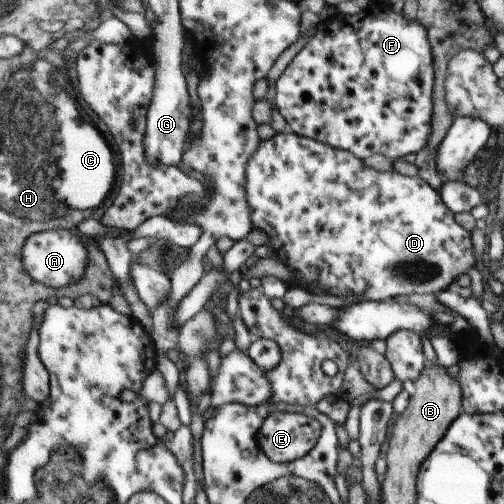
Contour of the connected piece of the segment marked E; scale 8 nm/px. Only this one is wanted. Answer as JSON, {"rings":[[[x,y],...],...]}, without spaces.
{"rings":[[[273,411],[259,432],[264,455],[277,463],[288,463],[307,454],[320,433],[317,419],[302,413]]]}

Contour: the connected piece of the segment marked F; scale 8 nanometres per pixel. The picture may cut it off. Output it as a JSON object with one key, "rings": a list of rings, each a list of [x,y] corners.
{"rings":[[[369,1],[365,9],[353,15],[346,15],[336,12],[329,18],[317,23],[313,35],[307,37],[305,45],[291,58],[281,75],[275,81],[275,107],[279,114],[285,119],[289,128],[298,135],[309,137],[311,140],[322,142],[351,152],[357,158],[365,160],[372,154],[381,154],[386,156],[390,161],[394,161],[407,154],[416,154],[426,145],[427,137],[431,132],[430,122],[432,119],[432,92],[434,85],[434,68],[432,65],[432,56],[430,44],[426,37],[426,30],[415,19],[408,19],[401,13],[392,12],[389,9],[388,2]]]}

